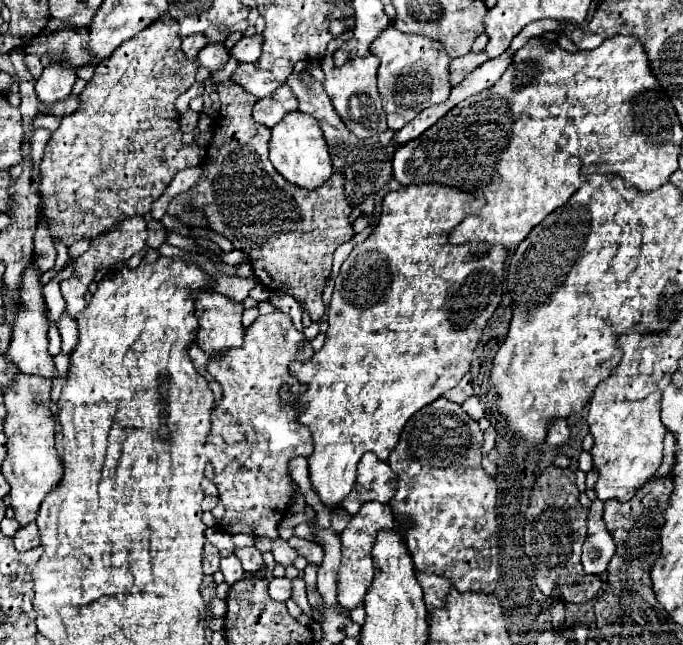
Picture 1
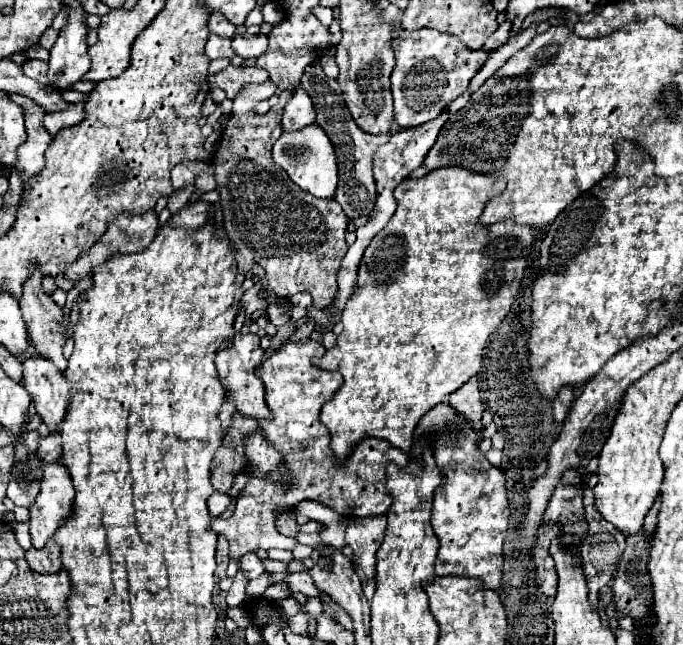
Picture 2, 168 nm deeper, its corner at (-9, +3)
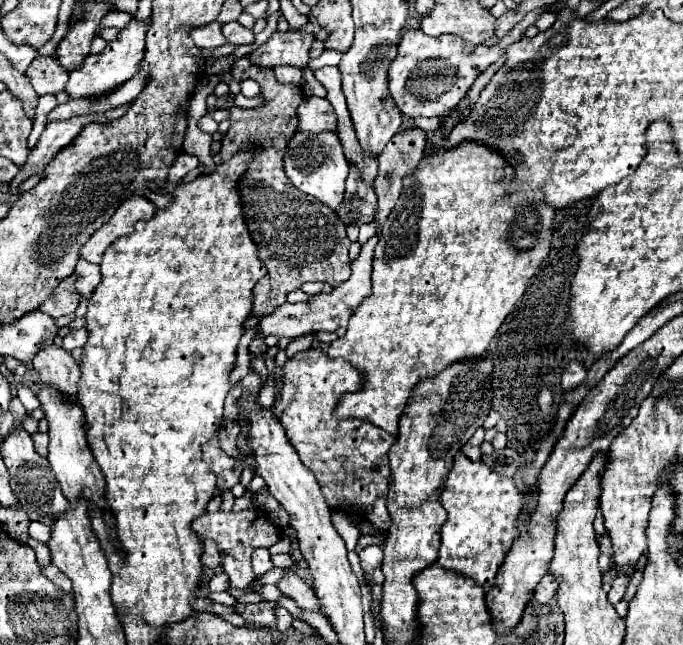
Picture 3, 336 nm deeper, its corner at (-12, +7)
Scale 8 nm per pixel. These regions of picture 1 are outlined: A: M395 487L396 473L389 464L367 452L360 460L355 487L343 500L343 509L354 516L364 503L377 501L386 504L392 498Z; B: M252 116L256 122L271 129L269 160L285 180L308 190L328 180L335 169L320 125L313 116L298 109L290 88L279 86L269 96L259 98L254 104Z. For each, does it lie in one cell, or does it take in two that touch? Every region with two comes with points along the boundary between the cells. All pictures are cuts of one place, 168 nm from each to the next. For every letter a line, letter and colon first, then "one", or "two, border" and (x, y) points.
A: one
B: two, border (297, 109), (288, 111), (270, 128)

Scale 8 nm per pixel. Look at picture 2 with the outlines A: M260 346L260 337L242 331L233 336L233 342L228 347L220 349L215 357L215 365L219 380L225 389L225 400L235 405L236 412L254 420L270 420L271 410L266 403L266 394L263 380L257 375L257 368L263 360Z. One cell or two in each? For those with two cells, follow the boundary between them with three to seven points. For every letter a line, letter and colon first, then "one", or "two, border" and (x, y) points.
A: one

